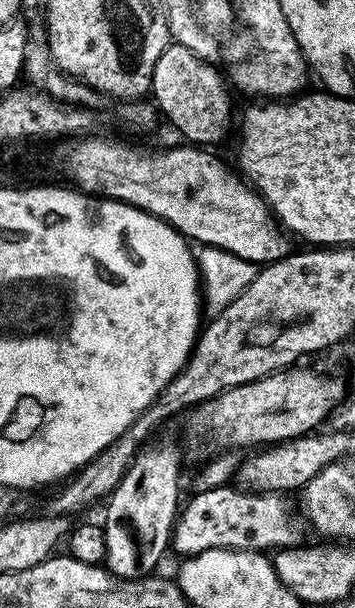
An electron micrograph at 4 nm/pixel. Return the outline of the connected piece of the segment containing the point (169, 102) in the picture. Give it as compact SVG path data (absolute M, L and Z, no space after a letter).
M171 42L160 53L156 69L152 73L153 102L157 110L166 114L166 119L183 135L183 140L194 145L214 145L226 135L230 127L230 95L226 92L227 80L214 68L213 62L202 59L192 49Z

